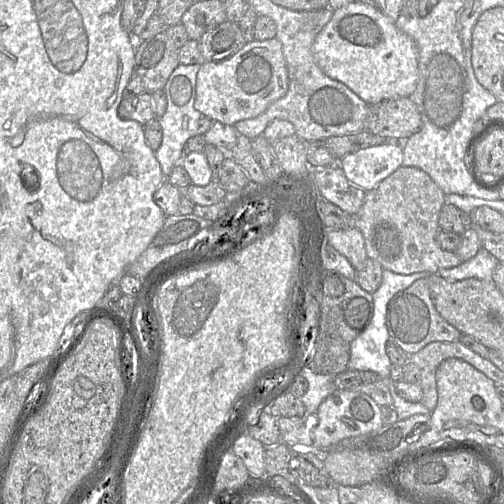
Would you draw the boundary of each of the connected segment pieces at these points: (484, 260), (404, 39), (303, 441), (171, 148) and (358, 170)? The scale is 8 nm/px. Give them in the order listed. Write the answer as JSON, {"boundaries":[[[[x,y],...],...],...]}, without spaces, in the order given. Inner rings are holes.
{"boundaries":[[[[481,247],[471,259],[453,268],[440,269],[436,274],[451,281],[460,281],[469,278],[492,281],[492,274],[498,263],[497,258],[488,250]]],[[[350,2],[333,10],[330,21],[322,28],[312,44],[313,57],[324,74],[337,80],[367,104],[386,99],[409,97],[418,83],[418,48],[414,40],[399,30],[382,10],[360,2]]],[[[316,413],[302,417],[281,417],[277,419],[280,441],[291,448],[313,448],[312,430],[318,424]]],[[[179,64],[171,73],[163,88],[167,107],[165,113],[158,118],[162,128],[162,141],[154,153],[165,175],[165,181],[168,180],[174,165],[180,163],[180,160],[183,158],[185,142],[190,137],[198,134],[199,119],[202,113],[195,109],[194,102],[196,97],[196,78],[199,69],[199,64]]],[[[389,142],[347,154],[338,161],[347,179],[370,191],[391,175],[403,161],[403,142]]]]}

